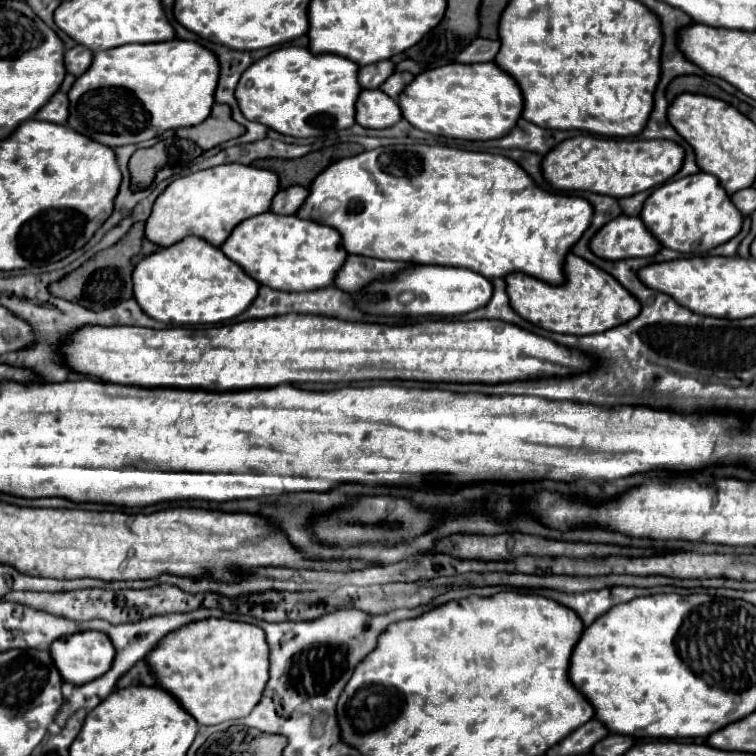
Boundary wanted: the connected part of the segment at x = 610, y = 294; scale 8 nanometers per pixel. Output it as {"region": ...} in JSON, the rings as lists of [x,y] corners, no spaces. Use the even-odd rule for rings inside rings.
{"region":[[[573,253],[565,257],[563,273],[565,281],[561,285],[549,285],[523,273],[509,273],[505,277],[505,283],[509,285],[507,295],[511,301],[511,309],[537,327],[567,335],[603,333],[611,327],[627,323],[641,311],[639,301],[609,273]]]}

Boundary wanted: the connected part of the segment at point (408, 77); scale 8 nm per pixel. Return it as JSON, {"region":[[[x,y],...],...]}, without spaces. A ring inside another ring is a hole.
{"region":[[[395,71],[379,89],[383,89],[383,93],[387,93],[389,97],[399,97],[399,93],[413,81],[413,73],[407,73],[407,71]]]}

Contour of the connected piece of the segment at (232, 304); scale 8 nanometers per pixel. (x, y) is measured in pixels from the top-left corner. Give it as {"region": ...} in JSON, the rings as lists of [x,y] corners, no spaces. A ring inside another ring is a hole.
{"region":[[[193,235],[147,255],[133,269],[133,297],[149,317],[165,325],[215,325],[229,321],[251,305],[257,291],[259,283],[227,259],[219,247]]]}

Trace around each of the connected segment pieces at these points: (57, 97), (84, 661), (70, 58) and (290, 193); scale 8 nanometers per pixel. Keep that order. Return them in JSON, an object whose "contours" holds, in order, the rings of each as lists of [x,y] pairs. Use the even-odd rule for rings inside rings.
{"contours":[[[[57,91],[37,113],[35,119],[51,121],[51,123],[65,123],[69,115],[69,99],[63,91]]],[[[83,631],[83,633],[59,637],[51,643],[49,653],[51,653],[51,659],[55,661],[55,667],[59,669],[61,679],[75,687],[89,683],[89,681],[101,677],[103,673],[107,673],[113,663],[113,657],[115,657],[115,649],[113,649],[109,637],[99,631]]],[[[75,45],[73,49],[65,51],[65,69],[67,73],[79,77],[91,65],[91,59],[93,59],[93,53],[87,47]]],[[[293,185],[287,189],[281,189],[273,201],[271,201],[271,211],[277,215],[295,215],[299,205],[305,201],[309,191],[301,185]]]]}

